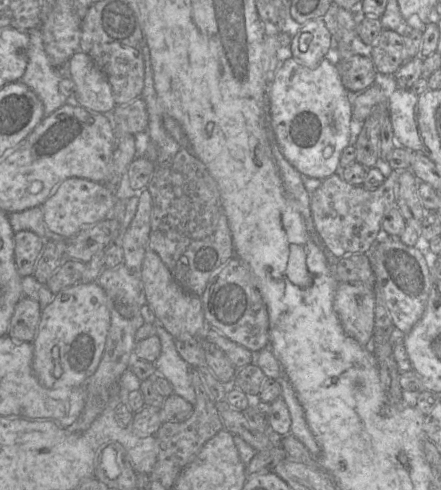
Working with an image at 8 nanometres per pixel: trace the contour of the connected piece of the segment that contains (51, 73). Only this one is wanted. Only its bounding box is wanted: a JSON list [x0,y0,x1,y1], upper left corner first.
[21,28,77,116]

